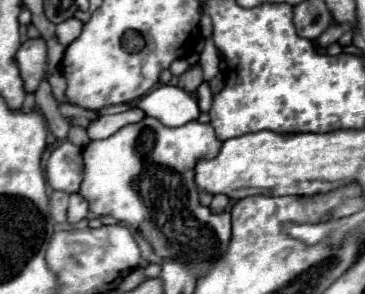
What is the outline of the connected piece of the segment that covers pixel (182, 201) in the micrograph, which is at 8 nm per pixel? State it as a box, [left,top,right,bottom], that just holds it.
[79,116,229,264]

